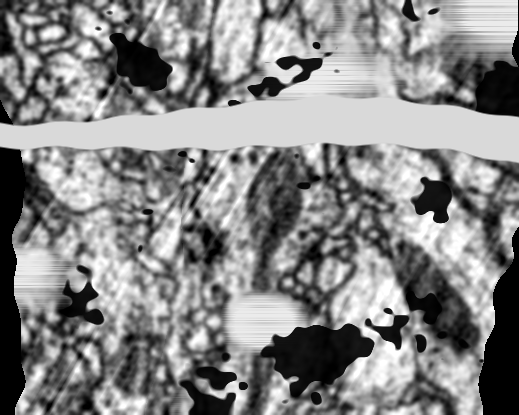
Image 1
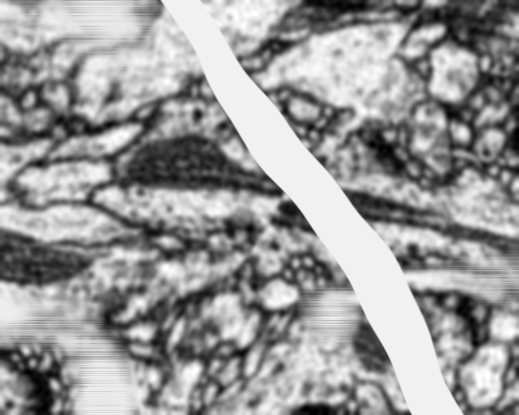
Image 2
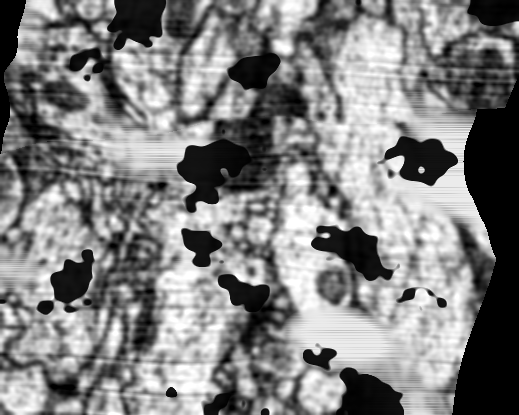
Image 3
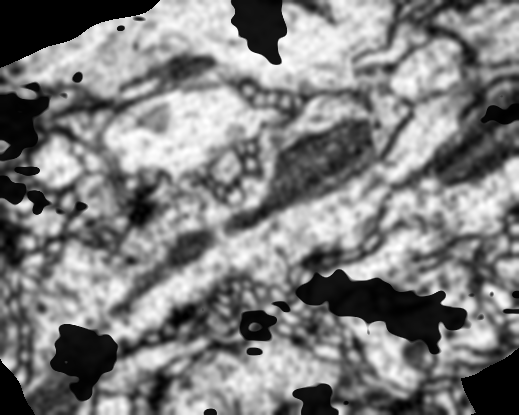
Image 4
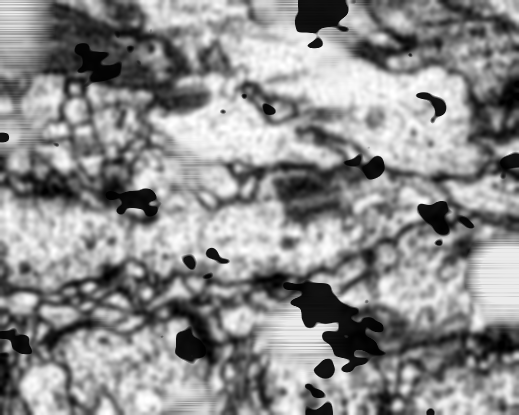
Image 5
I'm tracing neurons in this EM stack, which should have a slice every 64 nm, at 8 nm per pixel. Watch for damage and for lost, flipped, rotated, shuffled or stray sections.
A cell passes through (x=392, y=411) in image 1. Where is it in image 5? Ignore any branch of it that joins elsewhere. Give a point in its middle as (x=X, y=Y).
(x=41, y=103)

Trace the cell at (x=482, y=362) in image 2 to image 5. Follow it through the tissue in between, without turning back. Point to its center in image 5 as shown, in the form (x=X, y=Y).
(x=43, y=386)

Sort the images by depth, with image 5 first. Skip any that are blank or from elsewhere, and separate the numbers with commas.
5, 3, 4, 2, 1

